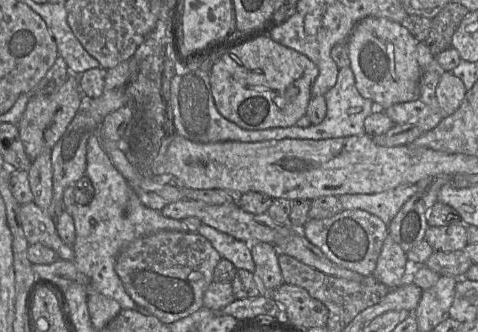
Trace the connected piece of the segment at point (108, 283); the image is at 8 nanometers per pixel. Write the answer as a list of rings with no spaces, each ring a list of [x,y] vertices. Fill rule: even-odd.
[[[97,132],[88,139],[86,159],[85,174],[94,187],[94,196],[89,204],[79,205],[75,202],[64,211],[74,220],[76,239],[72,246],[73,262],[90,280],[89,287],[86,287],[87,296],[91,293],[103,294],[115,299],[122,310],[131,309],[145,316],[151,315],[149,310],[136,304],[126,292],[114,269],[117,256],[132,241],[156,232],[189,232],[186,226],[194,224],[195,219],[188,217],[181,221],[175,220],[163,216],[161,211],[146,207],[100,146]]]

